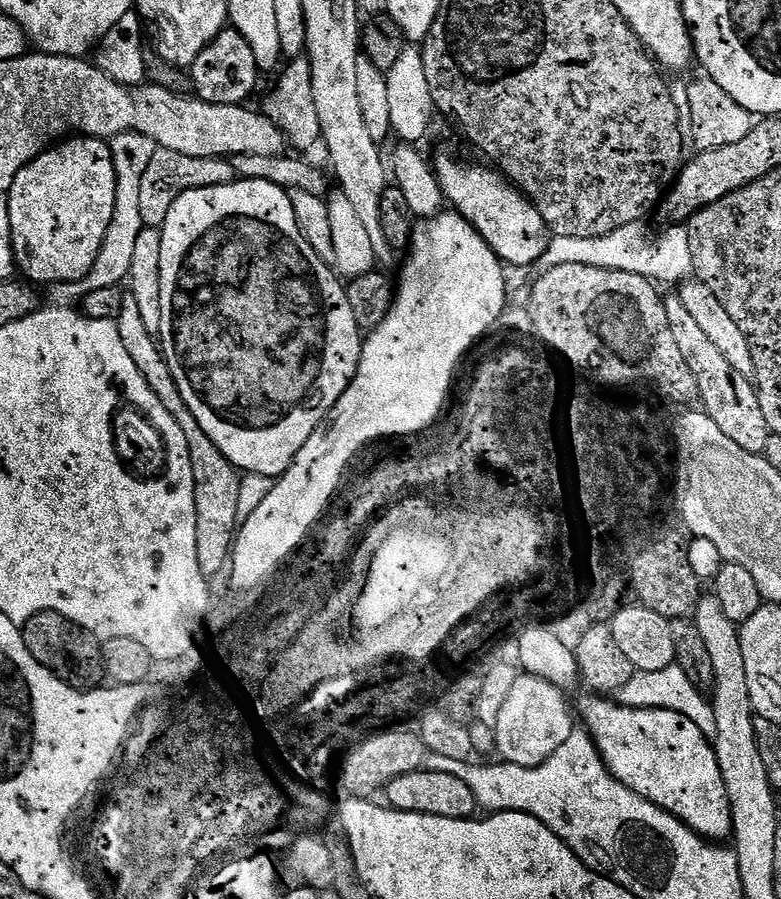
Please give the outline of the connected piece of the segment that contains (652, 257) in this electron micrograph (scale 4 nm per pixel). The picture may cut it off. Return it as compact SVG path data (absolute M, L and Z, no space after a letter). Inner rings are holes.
M643 223L627 224L602 238L562 238L552 236L542 254L538 268L540 272L563 264L598 266L610 270L622 270L644 276L657 285L679 285L693 275L692 255L688 241L688 229L684 226L668 226L661 236L648 236Z

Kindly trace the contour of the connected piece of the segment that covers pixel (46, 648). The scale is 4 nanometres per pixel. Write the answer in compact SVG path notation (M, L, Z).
M39 612L34 614L34 618L30 618L23 624L22 631L26 650L30 650L30 654L34 654L38 663L46 666L46 670L50 670L62 682L69 684L71 688L77 688L79 692L90 692L93 688L99 688L105 683L104 649L101 641L97 640L95 636L91 636L82 626L70 622L57 612Z

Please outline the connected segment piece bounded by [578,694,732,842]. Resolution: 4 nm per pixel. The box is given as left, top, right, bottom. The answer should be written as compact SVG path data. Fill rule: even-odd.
M600 694L584 695L588 696L580 700L579 719L584 719L583 727L596 743L600 759L618 782L677 816L709 842L724 842L731 837L732 811L726 782L722 782L718 770L715 747L698 726L674 710L628 708Z

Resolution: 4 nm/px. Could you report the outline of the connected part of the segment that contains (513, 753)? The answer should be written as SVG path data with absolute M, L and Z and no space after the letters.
M517 675L502 706L502 714L498 714L494 725L499 759L527 768L546 762L546 758L550 758L550 754L554 754L554 750L558 750L558 746L562 746L562 742L566 742L574 730L574 712L568 709L568 700L564 696L567 695L561 689L542 678Z

